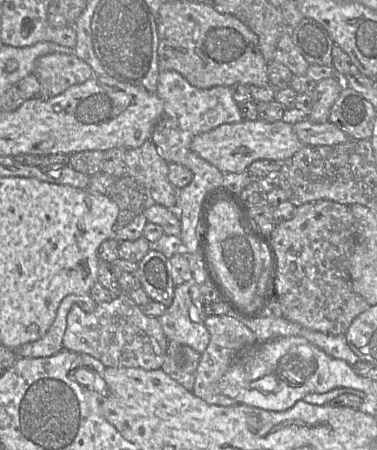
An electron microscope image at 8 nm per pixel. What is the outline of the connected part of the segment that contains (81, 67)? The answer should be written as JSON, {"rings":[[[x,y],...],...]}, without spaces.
{"rings":[[[51,53],[39,57],[33,74],[40,84],[37,97],[49,99],[93,76],[92,68],[74,54]]]}

